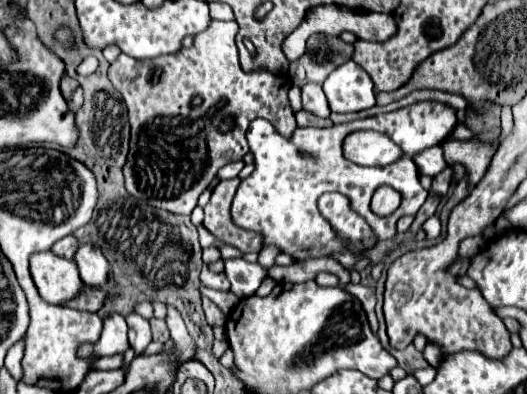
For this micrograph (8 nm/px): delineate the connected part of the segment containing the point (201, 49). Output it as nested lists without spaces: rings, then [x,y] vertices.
[[[218,22],[194,36],[194,44],[190,48],[182,48],[176,54],[158,56],[152,60],[134,60],[130,56],[118,56],[108,70],[108,78],[112,86],[122,94],[128,120],[132,128],[130,150],[126,156],[126,164],[122,168],[126,190],[146,202],[152,208],[168,210],[172,214],[192,214],[198,196],[206,190],[216,172],[234,160],[242,160],[248,152],[246,130],[254,118],[268,120],[280,134],[290,136],[296,128],[294,112],[290,108],[288,90],[292,86],[290,78],[284,74],[272,74],[264,68],[254,72],[244,72],[238,62],[236,48],[236,22]]]

